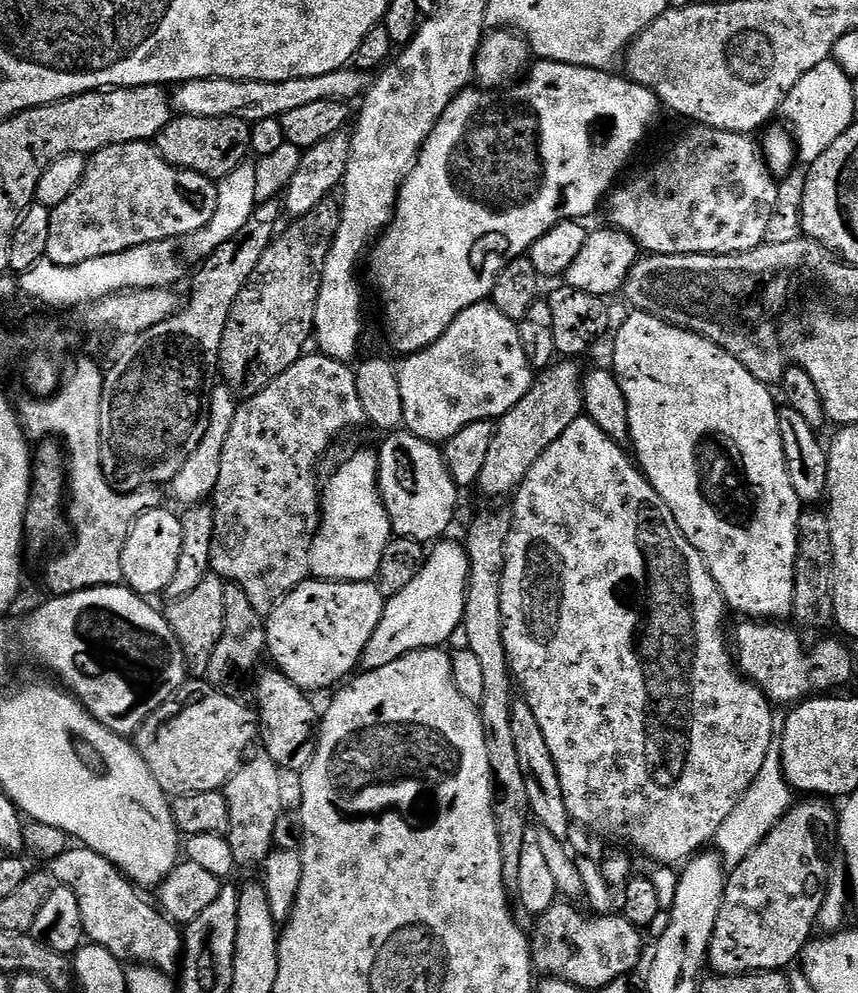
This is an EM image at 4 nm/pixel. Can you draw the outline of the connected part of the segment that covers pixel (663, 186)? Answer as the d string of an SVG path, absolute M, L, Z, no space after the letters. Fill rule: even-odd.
M703 126L689 128L692 129L669 146L665 156L658 157L633 180L625 179L612 189L606 200L607 223L626 233L645 253L653 256L733 256L760 247L765 243L779 188L761 145L757 141L755 144L752 141L755 139L746 132Z

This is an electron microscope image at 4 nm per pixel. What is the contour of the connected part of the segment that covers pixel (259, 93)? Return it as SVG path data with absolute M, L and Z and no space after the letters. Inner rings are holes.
M355 66L339 68L330 74L318 74L314 78L290 78L286 82L258 82L257 80L227 80L211 76L197 80L185 80L174 92L174 108L179 115L197 116L198 118L242 118L249 122L280 117L290 114L290 110L299 110L302 106L311 106L314 102L327 100L342 100L356 102L368 91L370 76L367 71Z

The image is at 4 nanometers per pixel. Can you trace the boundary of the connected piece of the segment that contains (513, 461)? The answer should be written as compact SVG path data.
M564 358L543 369L533 379L532 388L496 424L494 442L486 457L486 466L478 481L488 496L504 496L515 493L520 483L530 474L530 466L542 458L542 454L570 426L570 422L581 419L584 412L584 393L582 391L582 371L575 359Z

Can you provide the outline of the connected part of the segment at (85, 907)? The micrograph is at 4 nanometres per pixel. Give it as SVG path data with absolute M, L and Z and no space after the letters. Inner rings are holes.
M74 846L51 861L48 870L61 887L74 890L84 927L88 924L112 924L116 927L114 934L96 933L95 943L109 948L124 962L151 964L167 973L177 967L178 954L184 950L181 929L154 904L146 902L139 889L105 856L83 846Z

